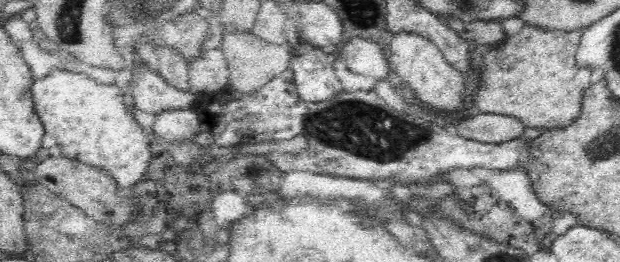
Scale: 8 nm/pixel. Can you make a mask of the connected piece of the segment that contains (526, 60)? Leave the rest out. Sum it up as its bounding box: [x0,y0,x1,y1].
[473,25,591,129]

